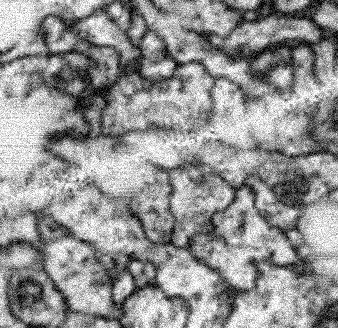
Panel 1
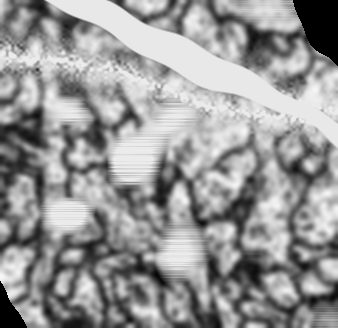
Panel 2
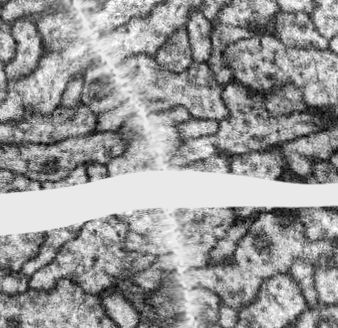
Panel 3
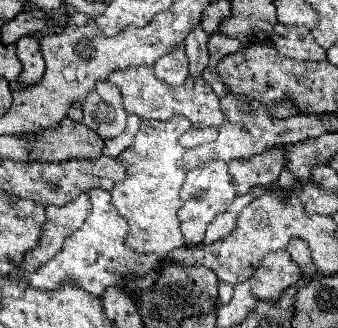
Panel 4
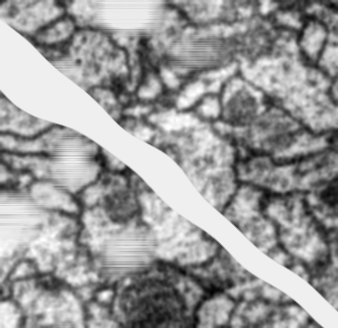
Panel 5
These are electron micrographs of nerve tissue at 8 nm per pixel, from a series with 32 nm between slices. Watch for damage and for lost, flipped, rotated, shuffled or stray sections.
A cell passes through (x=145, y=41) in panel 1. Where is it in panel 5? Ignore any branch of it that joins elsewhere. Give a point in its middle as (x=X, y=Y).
(x=174, y=75)

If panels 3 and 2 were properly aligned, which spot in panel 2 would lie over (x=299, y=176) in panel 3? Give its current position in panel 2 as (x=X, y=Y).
(x=246, y=285)

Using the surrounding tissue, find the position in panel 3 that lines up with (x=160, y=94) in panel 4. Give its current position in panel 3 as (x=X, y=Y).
(x=162, y=84)

